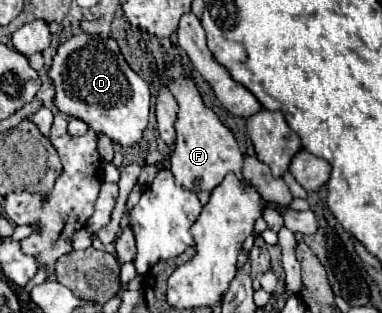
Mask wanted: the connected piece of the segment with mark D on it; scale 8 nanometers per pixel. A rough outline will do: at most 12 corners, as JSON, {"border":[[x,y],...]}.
{"border":[[113,39],[57,49],[55,107],[121,147],[143,139],[149,85]]}

